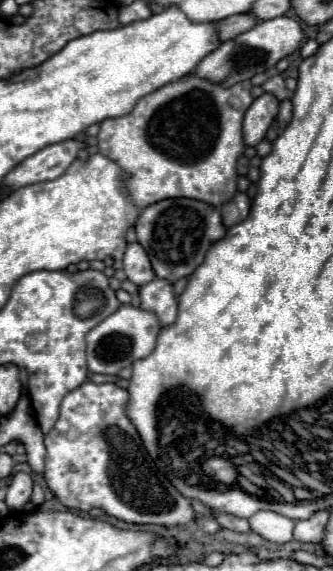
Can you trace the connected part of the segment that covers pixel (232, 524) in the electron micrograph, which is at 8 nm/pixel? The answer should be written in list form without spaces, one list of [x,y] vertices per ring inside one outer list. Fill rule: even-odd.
[[[212,509],[212,515],[214,515],[214,519],[216,519],[222,527],[226,527],[226,529],[232,529],[232,531],[250,531],[248,521],[242,519],[242,517],[228,515],[228,513],[220,513],[220,511],[214,511],[214,509]]]

